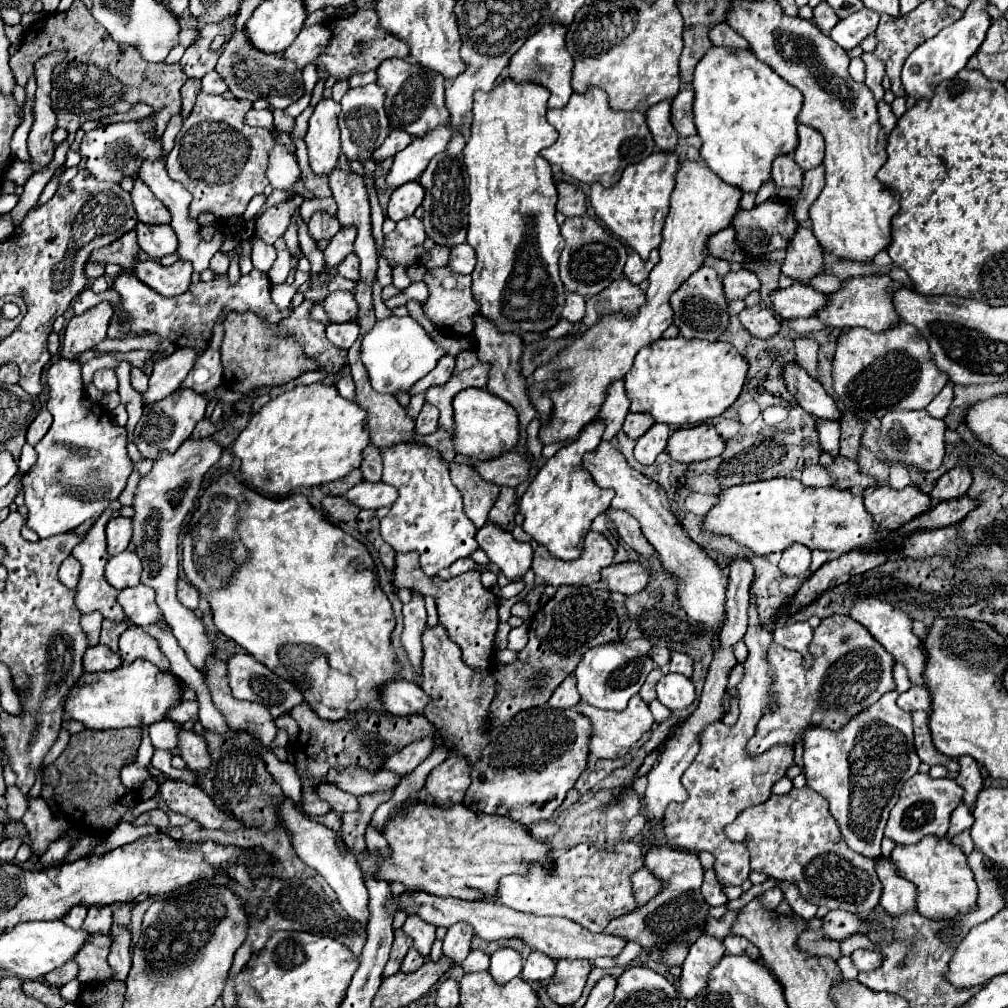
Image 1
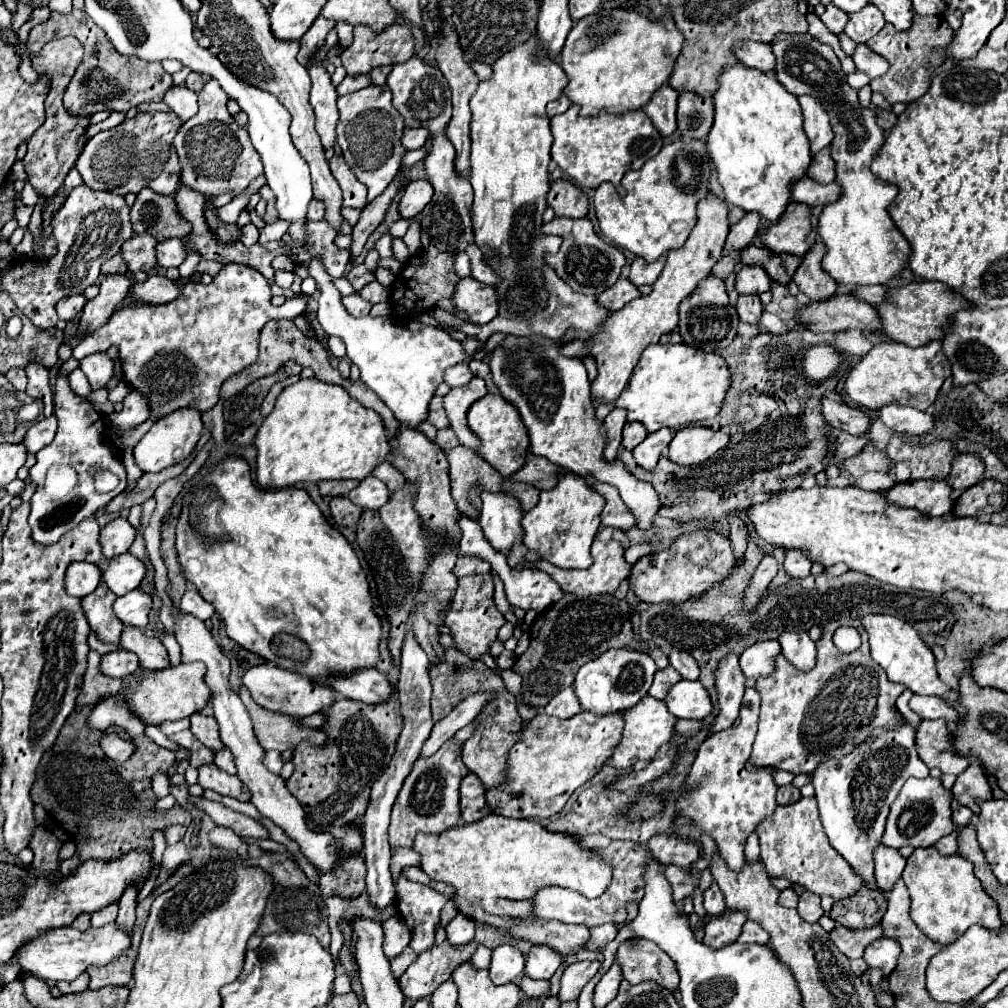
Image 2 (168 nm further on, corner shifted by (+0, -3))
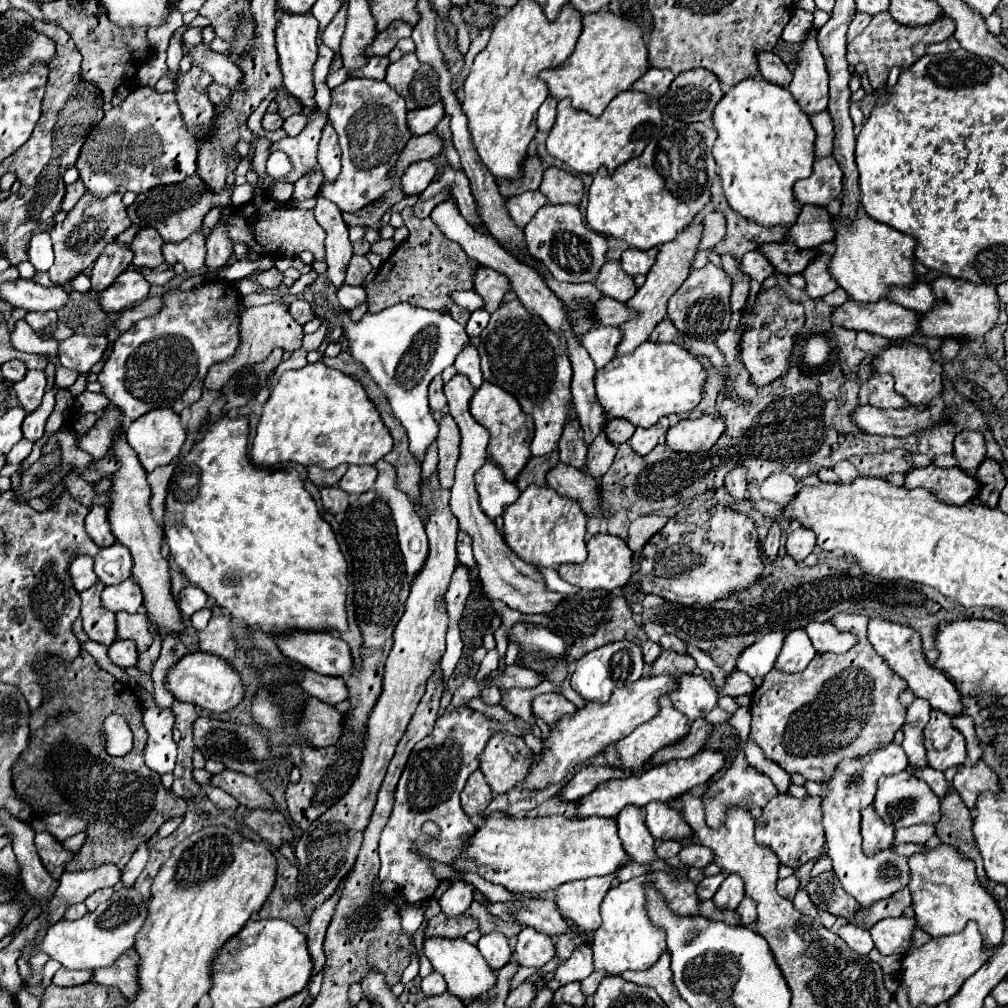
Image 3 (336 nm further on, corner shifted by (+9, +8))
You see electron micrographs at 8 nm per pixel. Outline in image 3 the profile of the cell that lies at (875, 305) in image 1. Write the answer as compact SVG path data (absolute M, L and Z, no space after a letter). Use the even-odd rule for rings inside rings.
M939 276L931 282L935 294L935 306L919 314L919 332L937 338L977 338L989 332L997 324L997 294L995 286L977 286L967 280L957 280L949 276Z

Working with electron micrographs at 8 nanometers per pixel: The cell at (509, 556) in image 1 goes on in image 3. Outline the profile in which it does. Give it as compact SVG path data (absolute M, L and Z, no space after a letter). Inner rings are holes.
M489 460L475 474L475 486L477 486L477 492L479 492L481 510L491 520L501 516L505 512L505 506L513 504L521 494L519 488L515 486L515 482L505 480L499 466L495 466Z

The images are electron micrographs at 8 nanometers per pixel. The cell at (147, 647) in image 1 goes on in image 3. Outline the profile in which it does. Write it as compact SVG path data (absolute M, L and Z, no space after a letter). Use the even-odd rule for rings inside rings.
M143 612L117 614L117 636L125 640L133 640L137 644L137 652L143 654L151 646L151 632L149 632L149 620Z

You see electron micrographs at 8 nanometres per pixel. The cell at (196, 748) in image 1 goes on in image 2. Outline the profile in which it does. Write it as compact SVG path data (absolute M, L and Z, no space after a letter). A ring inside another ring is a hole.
M204 765L198 771L200 771L198 783L204 789L212 789L220 795L228 795L228 797L234 797L238 801L250 801L250 793L246 793L246 789L244 789L244 785L240 783L238 777L220 771L216 765L212 765L212 767Z

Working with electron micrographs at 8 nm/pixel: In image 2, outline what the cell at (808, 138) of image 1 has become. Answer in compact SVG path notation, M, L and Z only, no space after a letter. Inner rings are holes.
M800 95L798 101L800 101L802 113L804 113L804 131L810 139L812 153L816 153L816 151L824 149L834 137L828 113L824 111L822 103L810 95Z

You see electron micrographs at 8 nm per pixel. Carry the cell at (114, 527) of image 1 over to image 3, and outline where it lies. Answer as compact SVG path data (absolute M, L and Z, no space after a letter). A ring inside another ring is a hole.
M93 506L85 518L85 526L87 526L87 534L97 546L103 548L115 544L115 536L109 524L109 512L105 506Z

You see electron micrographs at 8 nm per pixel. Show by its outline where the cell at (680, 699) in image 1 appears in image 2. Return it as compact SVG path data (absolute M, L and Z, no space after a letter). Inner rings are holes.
M684 679L668 691L664 703L668 705L668 711L678 719L706 719L714 709L702 683Z

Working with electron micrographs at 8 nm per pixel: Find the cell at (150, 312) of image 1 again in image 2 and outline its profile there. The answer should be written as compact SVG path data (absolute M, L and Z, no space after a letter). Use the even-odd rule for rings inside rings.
M236 263L224 265L210 285L190 281L184 285L182 295L166 305L132 303L130 307L118 309L110 317L110 323L96 329L86 339L82 339L72 349L72 355L76 359L82 359L92 351L102 351L108 349L110 345L118 345L120 359L122 359L122 381L128 383L130 389L146 395L150 417L160 419L184 407L204 413L216 405L222 383L256 361L260 329L272 319L294 319L296 315L302 315L308 303L308 295L302 297L298 295L298 297L288 297L284 305L274 307L270 303L270 297L272 297L270 281L262 273L258 273L248 265L236 265Z

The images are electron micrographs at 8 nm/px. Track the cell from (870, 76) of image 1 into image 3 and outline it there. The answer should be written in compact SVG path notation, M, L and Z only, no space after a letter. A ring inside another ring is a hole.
M857 12L857 14L855 14L855 18L853 18L853 22L851 22L851 26L849 26L847 40L851 42L851 40L853 40L857 34L861 34L861 32L863 32L863 30L869 26L869 22L871 22L871 16Z

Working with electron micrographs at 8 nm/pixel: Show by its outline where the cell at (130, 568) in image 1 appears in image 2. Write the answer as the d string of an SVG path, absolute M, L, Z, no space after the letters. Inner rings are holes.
M132 553L118 555L116 559L106 561L104 565L104 581L108 589L116 595L126 595L128 591L136 589L144 577L146 569L140 559L136 559Z

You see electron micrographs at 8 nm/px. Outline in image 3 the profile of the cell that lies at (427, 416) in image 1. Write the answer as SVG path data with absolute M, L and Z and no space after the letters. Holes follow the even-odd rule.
M435 376L433 382L429 384L429 406L433 412L441 412L445 404L445 394L443 394L443 382L441 376Z

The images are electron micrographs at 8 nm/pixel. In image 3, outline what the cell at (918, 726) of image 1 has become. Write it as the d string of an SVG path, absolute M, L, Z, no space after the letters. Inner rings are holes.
M931 710L931 720L923 730L923 746L929 766L935 770L947 770L967 762L965 738L951 726L951 718L943 716L943 712Z

